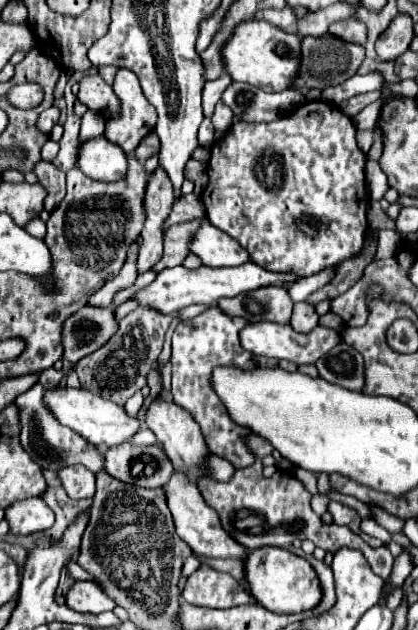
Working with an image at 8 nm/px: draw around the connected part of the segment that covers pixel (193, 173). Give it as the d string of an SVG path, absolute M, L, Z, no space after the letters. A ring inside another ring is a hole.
M189 159L187 169L185 169L185 177L195 183L195 193L197 193L197 195L199 195L199 193L205 189L205 185L207 185L205 167L203 167L199 161L195 161L195 159Z

